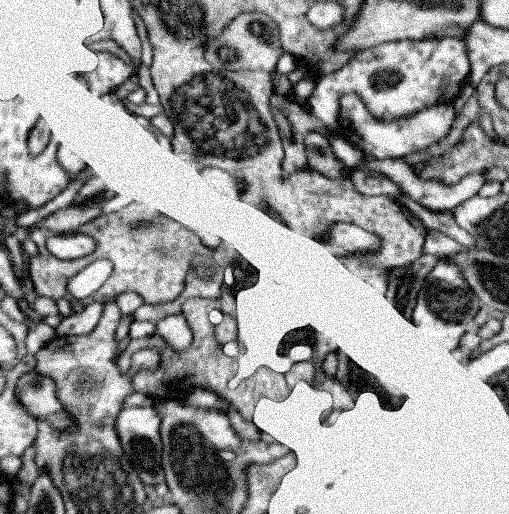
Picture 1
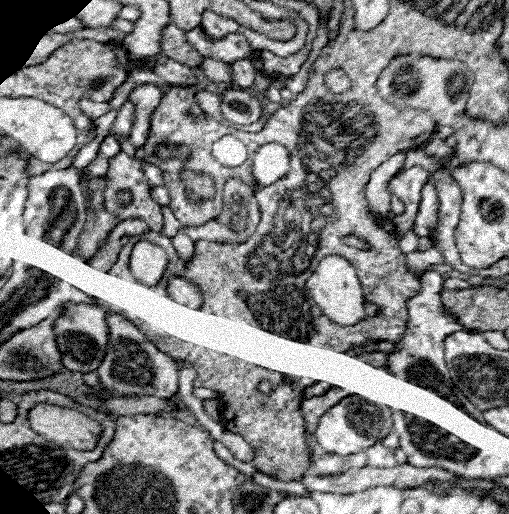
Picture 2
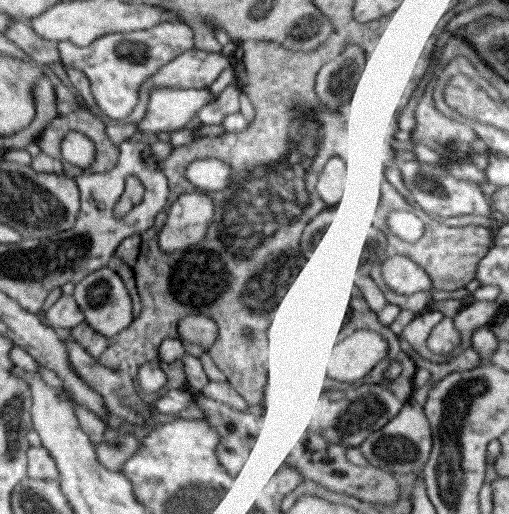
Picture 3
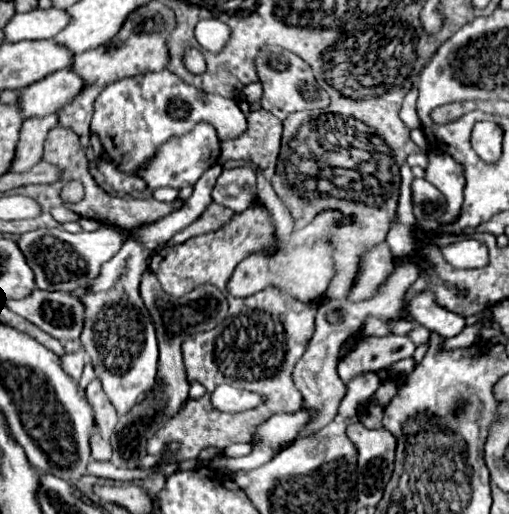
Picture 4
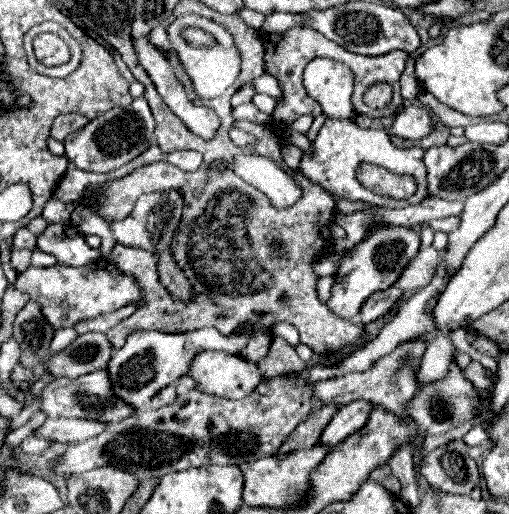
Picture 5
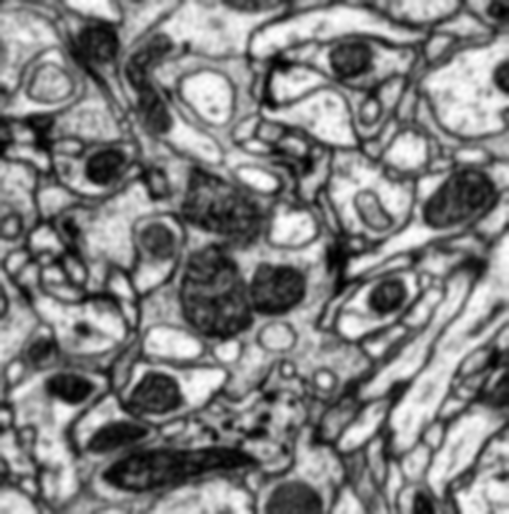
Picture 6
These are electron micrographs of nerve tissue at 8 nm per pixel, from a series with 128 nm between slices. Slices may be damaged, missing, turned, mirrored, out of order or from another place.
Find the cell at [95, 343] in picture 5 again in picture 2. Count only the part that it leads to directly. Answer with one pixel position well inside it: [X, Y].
[56, 212]

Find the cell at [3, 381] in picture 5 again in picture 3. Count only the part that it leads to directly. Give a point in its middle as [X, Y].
[502, 359]

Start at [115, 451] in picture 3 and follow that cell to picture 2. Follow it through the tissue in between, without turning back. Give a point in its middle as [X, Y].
[253, 505]

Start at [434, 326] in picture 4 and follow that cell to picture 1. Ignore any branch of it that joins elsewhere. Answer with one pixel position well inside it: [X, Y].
[76, 324]

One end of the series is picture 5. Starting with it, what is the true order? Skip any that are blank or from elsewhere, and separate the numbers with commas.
5, 6, 3, 2, 1, 4

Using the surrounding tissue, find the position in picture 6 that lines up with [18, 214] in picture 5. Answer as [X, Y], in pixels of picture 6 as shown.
[15, 238]

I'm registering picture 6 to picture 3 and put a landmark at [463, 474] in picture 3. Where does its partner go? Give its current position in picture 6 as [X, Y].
[57, 468]

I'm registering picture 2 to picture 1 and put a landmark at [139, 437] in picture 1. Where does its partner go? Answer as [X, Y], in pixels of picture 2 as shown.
[98, 340]

